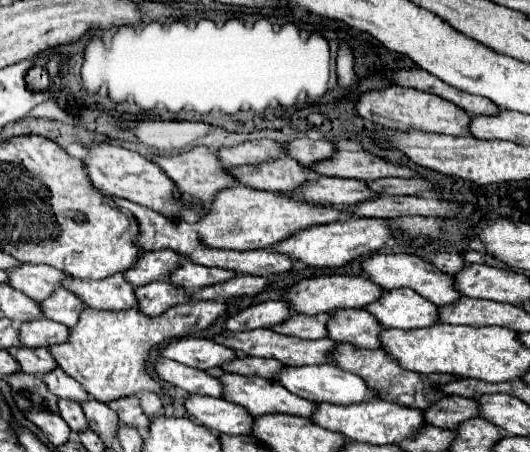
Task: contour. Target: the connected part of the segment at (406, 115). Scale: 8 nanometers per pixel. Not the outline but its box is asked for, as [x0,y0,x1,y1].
[356,86,470,136]

